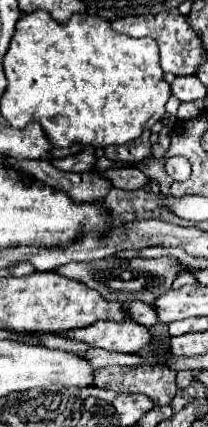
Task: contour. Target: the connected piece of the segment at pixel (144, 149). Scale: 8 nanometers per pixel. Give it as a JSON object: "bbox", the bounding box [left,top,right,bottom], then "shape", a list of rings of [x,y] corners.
{"bbox":[104,129,150,163],"shape":[[[146,129],[138,139],[126,143],[126,145],[110,145],[104,149],[104,155],[110,161],[126,161],[126,163],[138,163],[150,155],[150,131]]]}

